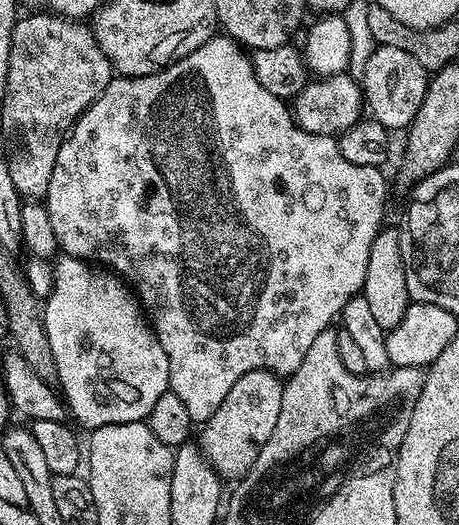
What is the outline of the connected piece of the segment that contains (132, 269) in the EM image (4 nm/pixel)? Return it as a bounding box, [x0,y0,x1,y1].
[45,36,387,424]

